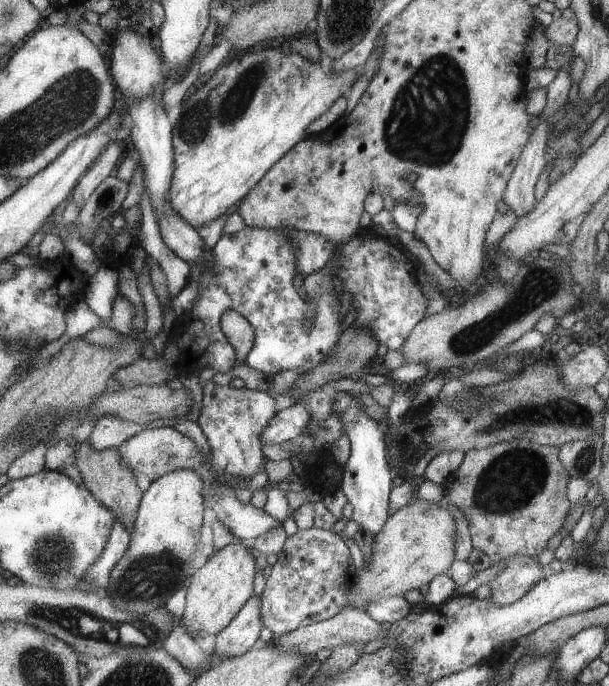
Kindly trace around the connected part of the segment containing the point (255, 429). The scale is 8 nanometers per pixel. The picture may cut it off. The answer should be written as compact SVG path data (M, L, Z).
M211 379L207 380L202 386L202 403L200 404L200 413L196 423L205 435L210 453L206 465L199 466L195 470L200 478L209 482L217 474L221 475L222 473L239 478L252 477L259 470L265 470L265 457L260 449L260 440L258 438L259 433L275 412L274 398L267 395L265 391L246 389L245 387L236 389L229 384L215 385Z

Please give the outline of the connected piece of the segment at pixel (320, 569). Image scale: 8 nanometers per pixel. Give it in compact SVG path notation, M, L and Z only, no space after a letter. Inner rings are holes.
M311 527L286 535L282 549L276 554L277 560L260 594L260 619L273 635L310 625L337 614L346 606L347 593L355 578L355 567L345 542L335 533Z

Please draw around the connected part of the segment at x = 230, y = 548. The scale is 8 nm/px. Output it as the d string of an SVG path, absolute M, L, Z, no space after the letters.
M233 540L224 548L215 551L197 572L191 574L179 623L193 640L203 638L207 634L219 633L252 596L251 586L256 568L255 554L247 552L247 544L249 545L247 541Z

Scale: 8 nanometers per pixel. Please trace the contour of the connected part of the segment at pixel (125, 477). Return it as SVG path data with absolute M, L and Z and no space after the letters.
M73 440L70 442L74 451L72 462L78 469L84 486L103 506L113 511L115 520L121 522L131 532L136 518L136 510L140 504L140 498L143 496L143 492L137 487L132 470L122 465L120 454L116 449L106 448L98 451L87 441L79 444Z

